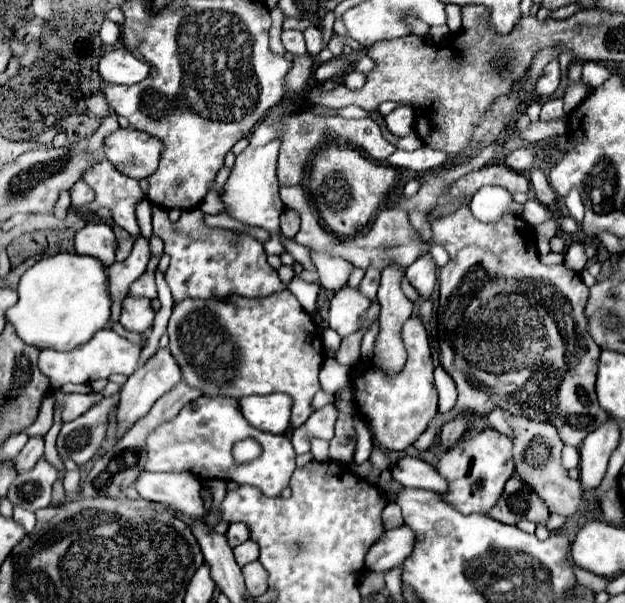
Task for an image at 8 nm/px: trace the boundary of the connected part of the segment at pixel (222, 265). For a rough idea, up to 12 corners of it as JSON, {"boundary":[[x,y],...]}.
{"boundary":[[151,206],[185,298],[265,298],[285,288],[249,234],[207,226],[171,222]]}

